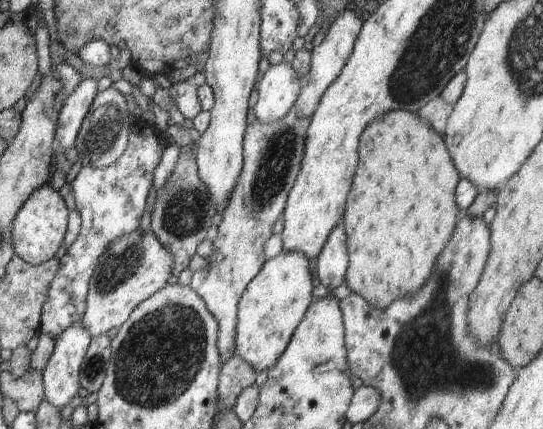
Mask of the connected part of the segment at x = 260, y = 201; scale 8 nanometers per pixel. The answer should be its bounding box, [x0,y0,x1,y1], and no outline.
[190,106,309,363]

